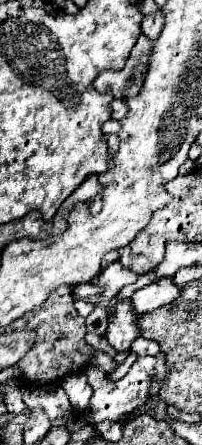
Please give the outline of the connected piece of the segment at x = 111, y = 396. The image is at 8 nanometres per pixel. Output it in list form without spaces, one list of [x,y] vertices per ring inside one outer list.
[[[151,355],[145,357],[137,357],[137,361],[131,365],[129,373],[125,377],[121,377],[119,381],[111,381],[107,379],[107,375],[103,375],[101,371],[95,371],[95,367],[83,367],[83,371],[87,373],[89,385],[93,387],[93,397],[91,403],[87,407],[87,419],[91,423],[101,423],[101,421],[117,421],[121,415],[129,415],[135,409],[143,407],[149,403],[149,387],[153,383],[151,375],[153,375],[153,367],[155,367],[155,359]]]

